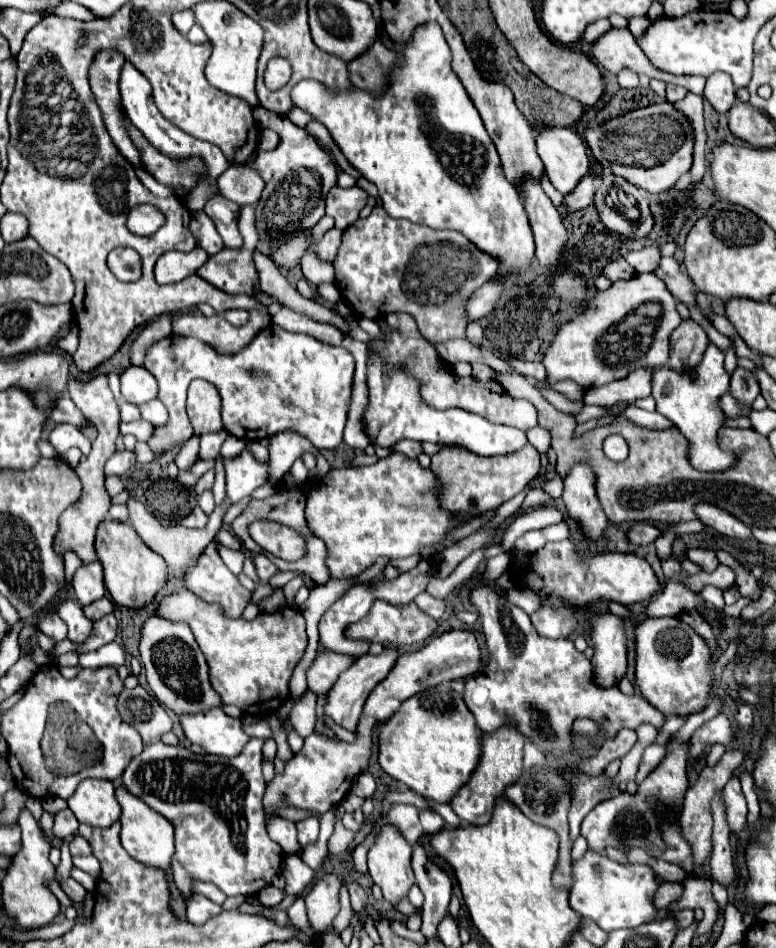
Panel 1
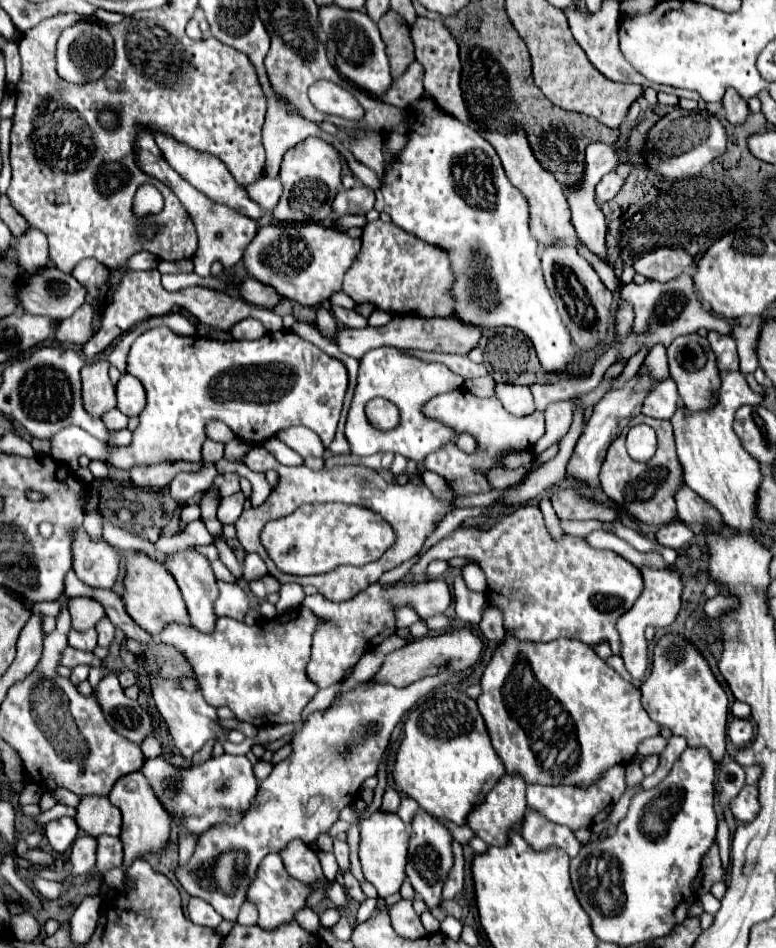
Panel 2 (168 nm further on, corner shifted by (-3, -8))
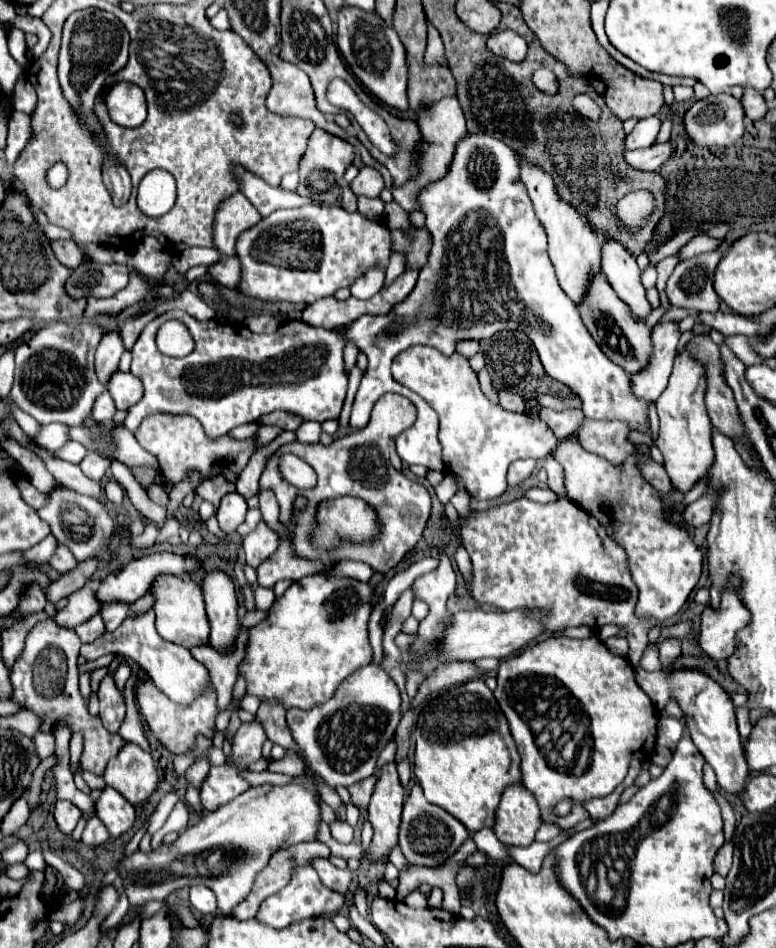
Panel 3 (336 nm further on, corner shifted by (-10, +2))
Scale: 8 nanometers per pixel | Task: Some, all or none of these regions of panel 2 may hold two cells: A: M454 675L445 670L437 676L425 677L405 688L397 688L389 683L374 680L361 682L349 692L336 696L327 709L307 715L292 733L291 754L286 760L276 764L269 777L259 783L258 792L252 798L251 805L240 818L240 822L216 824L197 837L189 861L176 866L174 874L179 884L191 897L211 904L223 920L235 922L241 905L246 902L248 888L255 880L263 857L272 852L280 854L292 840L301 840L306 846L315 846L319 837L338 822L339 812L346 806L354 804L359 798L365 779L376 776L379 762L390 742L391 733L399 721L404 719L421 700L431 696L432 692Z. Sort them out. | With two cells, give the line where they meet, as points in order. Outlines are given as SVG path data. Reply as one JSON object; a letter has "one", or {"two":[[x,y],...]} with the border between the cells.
{"A":"one"}

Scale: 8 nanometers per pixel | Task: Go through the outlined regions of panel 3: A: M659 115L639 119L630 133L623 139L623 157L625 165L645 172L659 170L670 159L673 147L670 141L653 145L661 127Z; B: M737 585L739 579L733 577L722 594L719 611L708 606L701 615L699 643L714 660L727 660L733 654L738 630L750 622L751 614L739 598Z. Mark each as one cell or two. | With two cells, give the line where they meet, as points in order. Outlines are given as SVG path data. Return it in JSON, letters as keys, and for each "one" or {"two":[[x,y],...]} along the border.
{"A":{"two":[[652,145],[637,149],[623,151]]},"B":"one"}

